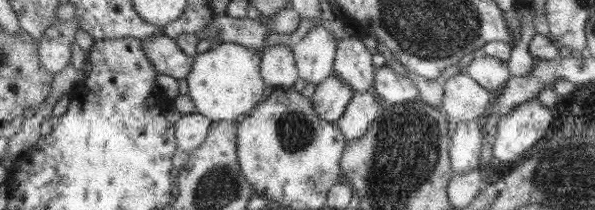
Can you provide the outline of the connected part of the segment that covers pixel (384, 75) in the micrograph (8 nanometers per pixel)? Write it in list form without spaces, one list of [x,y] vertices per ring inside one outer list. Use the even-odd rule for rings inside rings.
[[[387,65],[377,67],[372,86],[372,92],[380,100],[386,100],[389,105],[420,99],[415,83],[409,77],[397,73]]]

